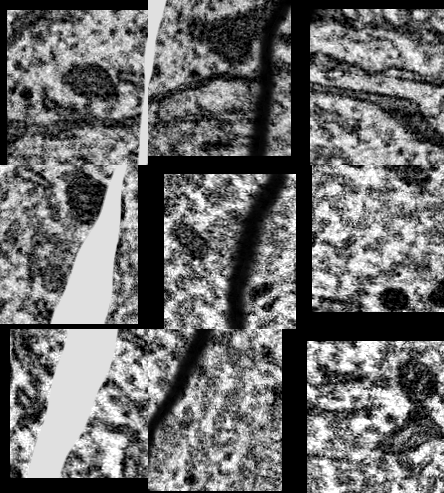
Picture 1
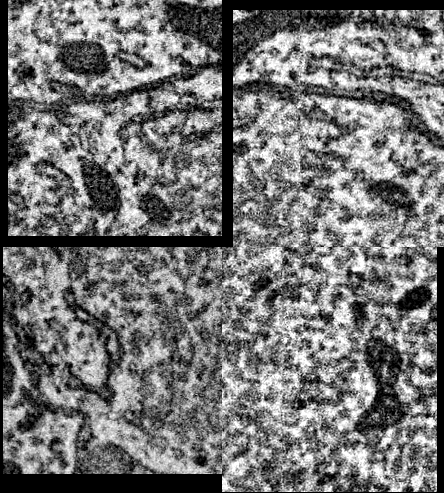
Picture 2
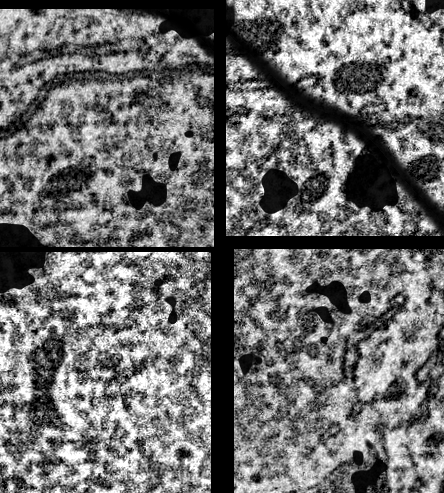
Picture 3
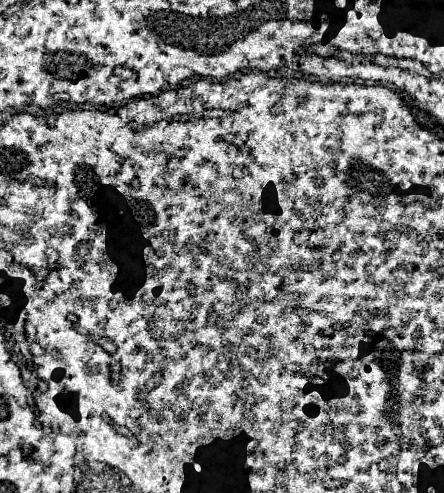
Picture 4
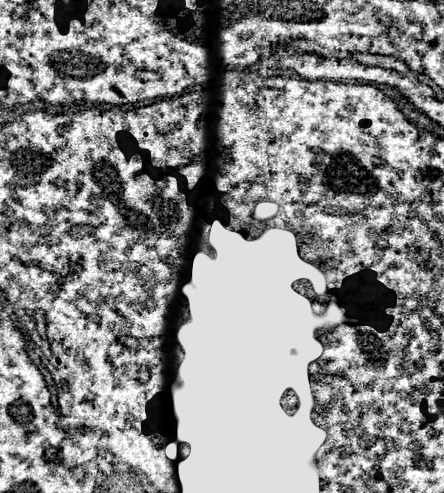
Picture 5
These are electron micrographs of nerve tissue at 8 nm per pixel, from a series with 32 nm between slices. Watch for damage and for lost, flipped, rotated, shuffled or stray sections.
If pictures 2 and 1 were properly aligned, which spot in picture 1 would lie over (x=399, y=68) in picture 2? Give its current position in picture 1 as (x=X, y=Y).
(x=412, y=69)

